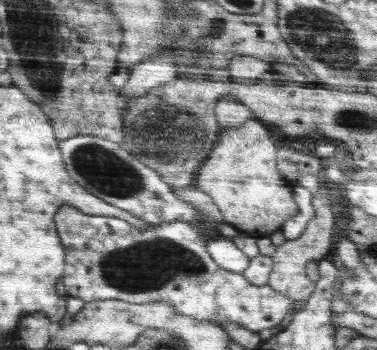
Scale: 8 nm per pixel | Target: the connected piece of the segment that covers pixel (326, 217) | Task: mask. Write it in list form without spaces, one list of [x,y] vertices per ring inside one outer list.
[[[320,178],[323,183],[323,192],[313,193],[312,204],[315,214],[312,220],[305,226],[303,233],[297,239],[289,239],[283,244],[276,246],[273,256],[269,257],[270,270],[268,277],[269,287],[275,289],[279,294],[295,300],[295,302],[306,302],[314,294],[315,285],[305,275],[305,265],[309,261],[323,260],[323,257],[331,251],[333,245],[333,211],[329,203],[329,181]]]

